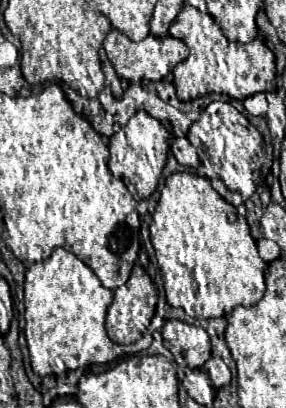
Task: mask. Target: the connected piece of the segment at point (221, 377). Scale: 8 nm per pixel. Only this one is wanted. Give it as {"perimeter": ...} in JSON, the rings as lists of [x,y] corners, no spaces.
{"perimeter":[[[218,357],[208,359],[208,363],[204,365],[204,369],[206,369],[206,373],[210,375],[210,379],[212,379],[212,383],[214,383],[216,389],[228,385],[230,379],[232,379],[232,377],[230,377],[230,369],[228,369],[226,363],[224,363],[222,359],[218,359]]]}

